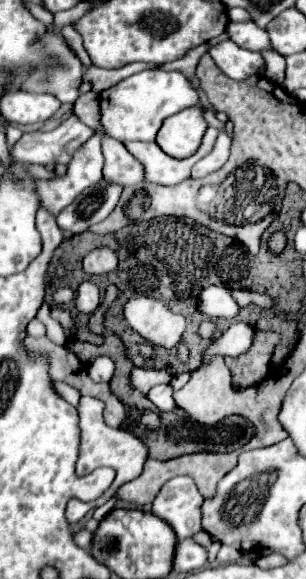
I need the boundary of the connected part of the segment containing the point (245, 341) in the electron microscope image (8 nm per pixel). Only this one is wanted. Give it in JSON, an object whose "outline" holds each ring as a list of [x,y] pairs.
{"outline":[[[238,322],[232,324],[222,336],[214,338],[212,344],[204,350],[202,354],[202,366],[208,364],[214,356],[222,356],[222,358],[236,358],[248,352],[248,346],[252,346],[252,338],[254,338],[254,328]]]}

